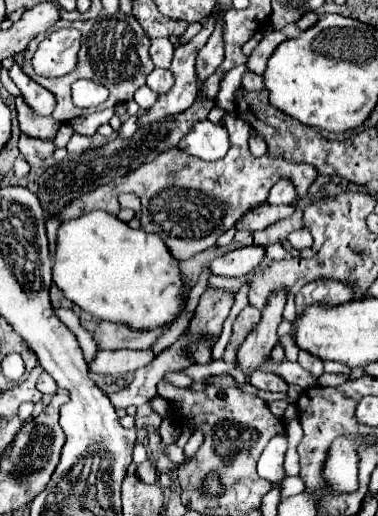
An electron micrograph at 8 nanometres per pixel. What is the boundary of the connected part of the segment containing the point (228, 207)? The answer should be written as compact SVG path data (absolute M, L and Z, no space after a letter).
M236 112L226 113L222 120L230 140L229 152L225 154L225 158L217 162L203 162L185 152L179 152L179 148L171 148L159 154L153 162L143 164L139 170L117 178L107 186L99 186L89 194L83 194L81 198L77 198L77 202L71 202L69 206L65 206L65 210L61 210L61 220L77 218L95 208L117 214L117 192L133 192L141 198L143 230L159 234L161 240L169 246L173 258L181 262L195 256L197 252L211 248L223 232L233 228L243 218L247 210L265 204L269 190L281 178L293 180L299 196L307 194L309 186L319 176L313 166L285 162L283 158L269 156L255 158L247 146L247 122Z

